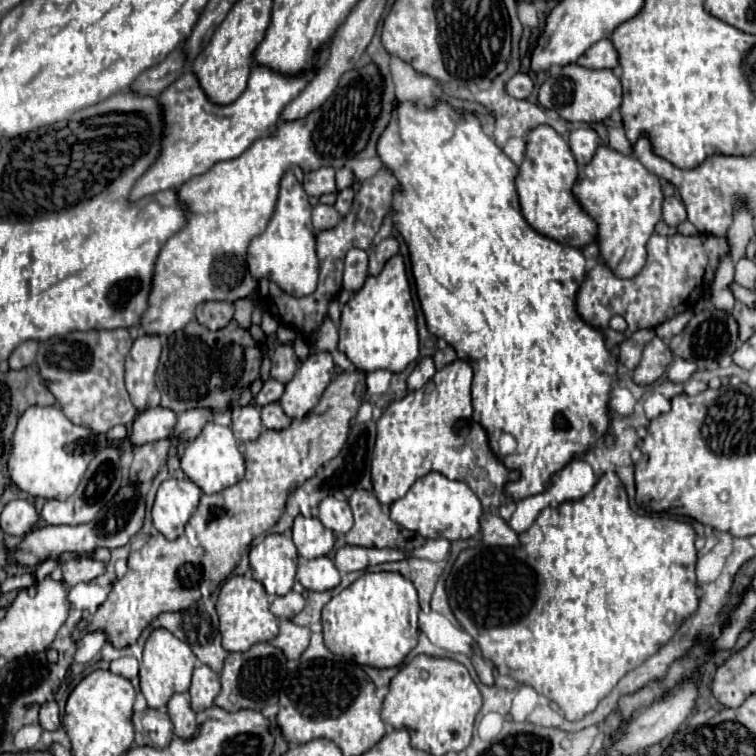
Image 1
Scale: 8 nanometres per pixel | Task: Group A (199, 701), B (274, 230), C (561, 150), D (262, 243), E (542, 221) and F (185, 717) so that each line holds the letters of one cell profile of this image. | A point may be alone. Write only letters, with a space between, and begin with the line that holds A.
A
B D
C E
F

